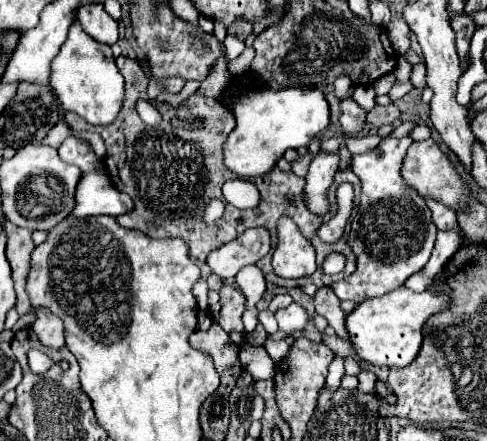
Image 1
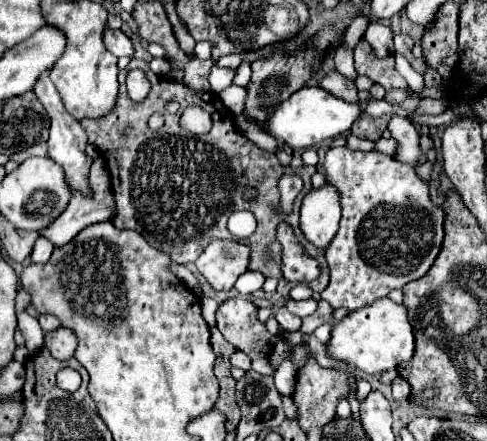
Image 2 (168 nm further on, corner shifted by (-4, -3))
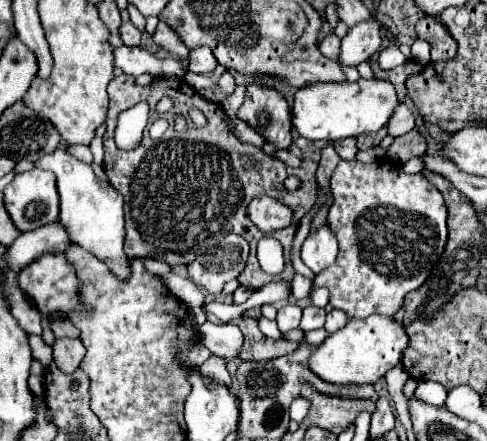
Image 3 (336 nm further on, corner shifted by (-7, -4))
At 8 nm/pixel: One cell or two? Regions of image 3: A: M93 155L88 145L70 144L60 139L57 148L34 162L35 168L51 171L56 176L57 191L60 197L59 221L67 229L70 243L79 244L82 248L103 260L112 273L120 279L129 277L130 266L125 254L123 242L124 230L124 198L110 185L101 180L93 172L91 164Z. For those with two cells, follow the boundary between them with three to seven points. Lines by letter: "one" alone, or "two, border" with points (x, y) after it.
A: two, border (69, 143), (68, 149), (76, 157), (89, 164)

